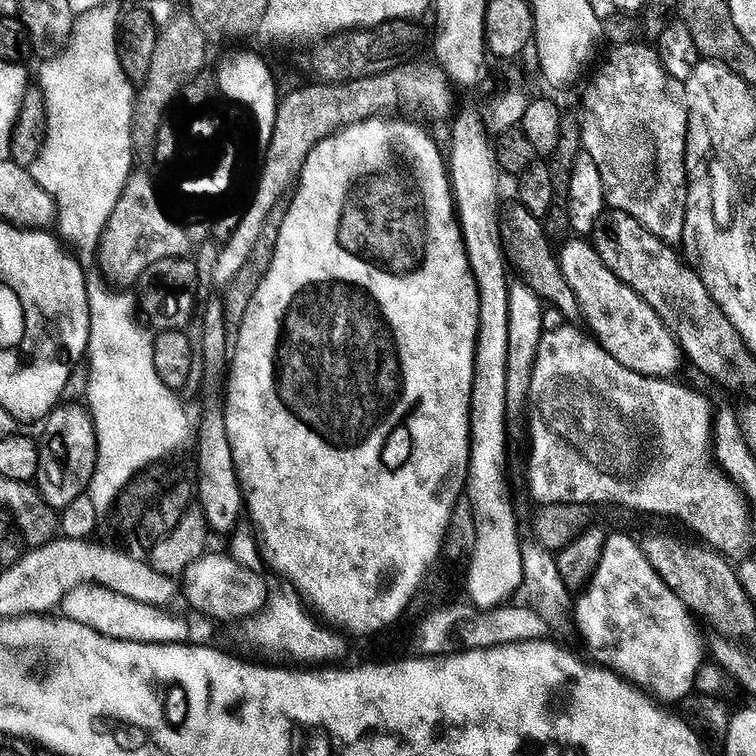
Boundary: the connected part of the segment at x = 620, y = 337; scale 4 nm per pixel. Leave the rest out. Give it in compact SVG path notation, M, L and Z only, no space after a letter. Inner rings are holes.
M600 272L596 276L596 296L600 296L600 308L604 308L604 324L616 340L608 346L613 356L626 367L644 376L668 378L676 371L682 361L682 349L675 331L659 316L652 304L642 297L635 287L623 284L613 272Z

